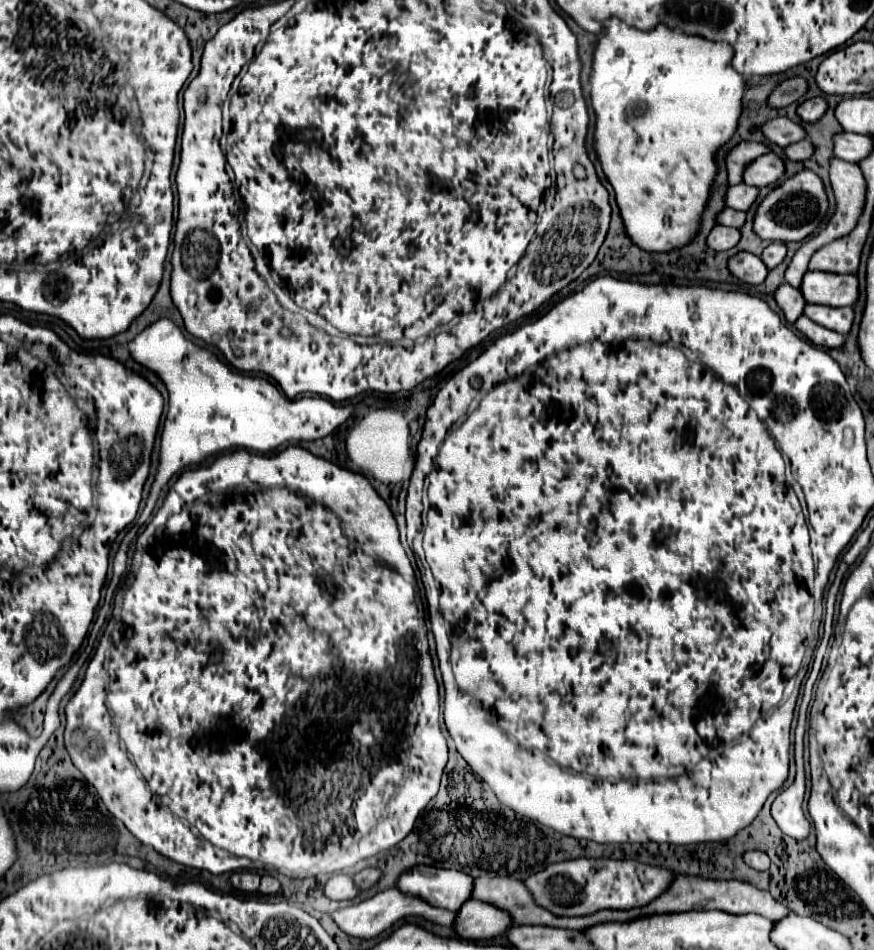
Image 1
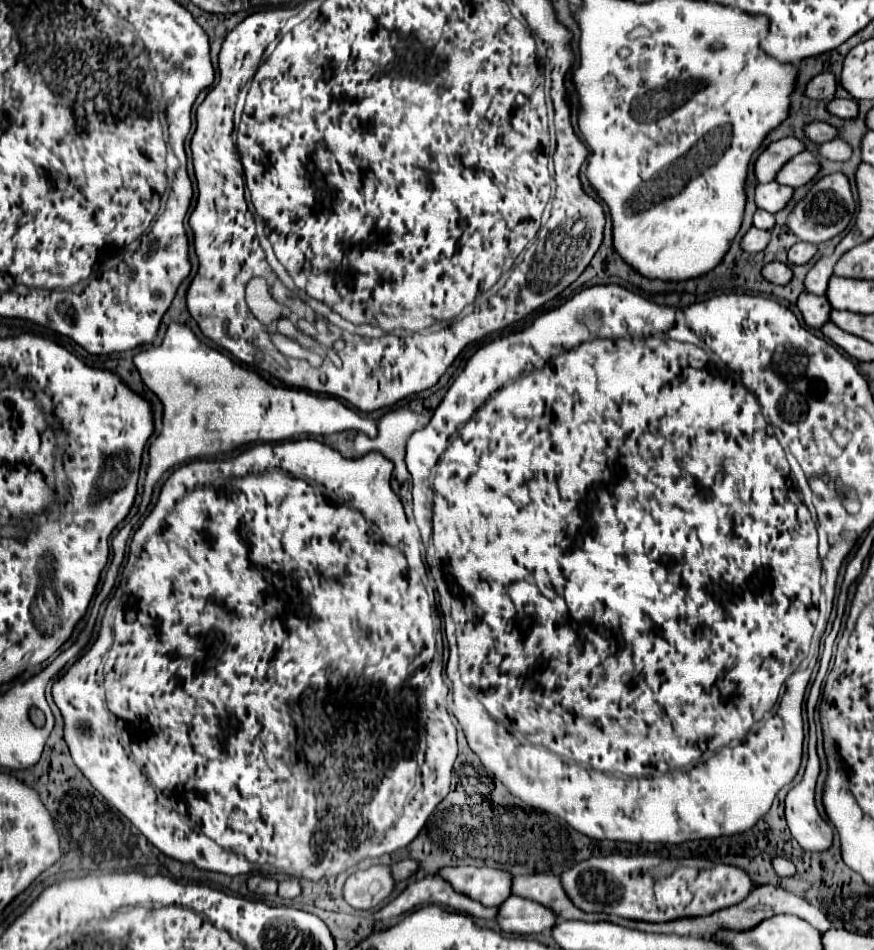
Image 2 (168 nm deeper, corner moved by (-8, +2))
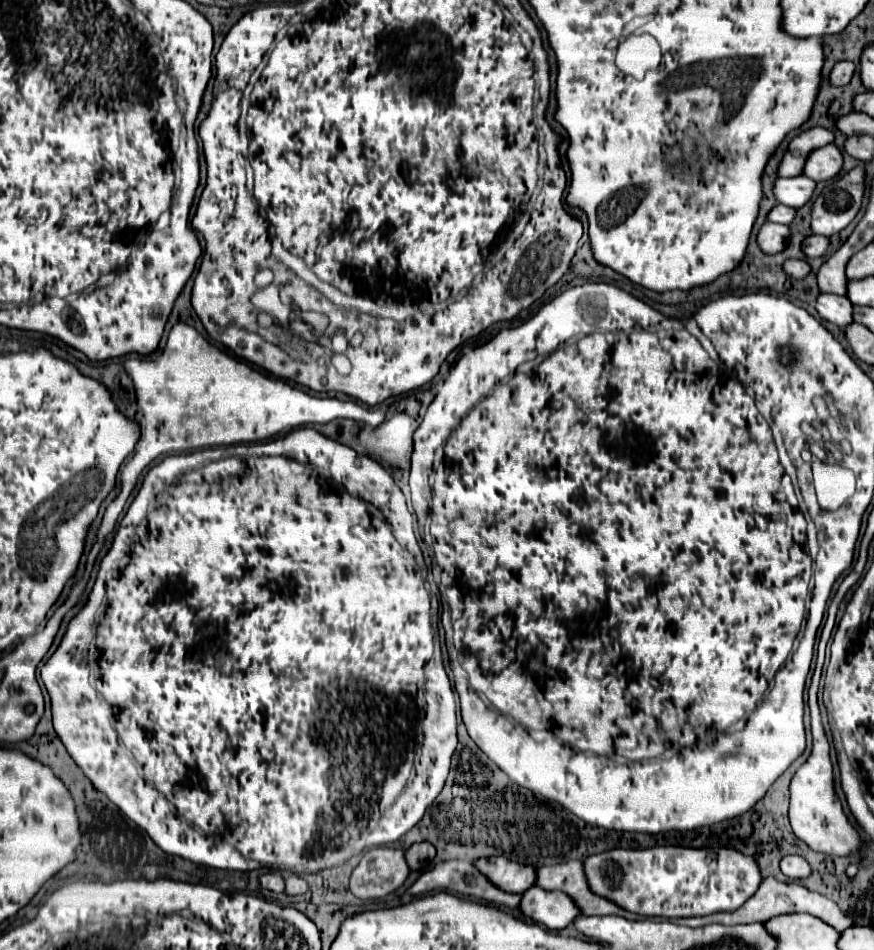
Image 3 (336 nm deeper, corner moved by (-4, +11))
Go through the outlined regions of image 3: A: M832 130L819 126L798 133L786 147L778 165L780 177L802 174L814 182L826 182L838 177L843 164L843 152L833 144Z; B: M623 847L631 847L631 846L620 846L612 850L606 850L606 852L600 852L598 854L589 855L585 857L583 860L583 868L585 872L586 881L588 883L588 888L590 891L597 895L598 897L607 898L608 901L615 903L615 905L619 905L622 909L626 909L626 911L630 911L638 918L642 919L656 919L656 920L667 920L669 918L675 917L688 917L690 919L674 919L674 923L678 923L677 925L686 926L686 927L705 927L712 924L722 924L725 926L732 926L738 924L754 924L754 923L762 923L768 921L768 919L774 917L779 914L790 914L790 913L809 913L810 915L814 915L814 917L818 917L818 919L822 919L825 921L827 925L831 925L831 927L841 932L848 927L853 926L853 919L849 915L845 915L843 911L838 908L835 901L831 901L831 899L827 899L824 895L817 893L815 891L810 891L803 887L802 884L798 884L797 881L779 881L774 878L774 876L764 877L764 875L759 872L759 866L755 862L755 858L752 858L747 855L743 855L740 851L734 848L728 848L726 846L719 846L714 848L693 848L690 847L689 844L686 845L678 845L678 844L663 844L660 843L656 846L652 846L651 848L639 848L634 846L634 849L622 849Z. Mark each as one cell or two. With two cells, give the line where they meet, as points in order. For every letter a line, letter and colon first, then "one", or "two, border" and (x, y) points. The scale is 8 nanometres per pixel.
A: two, border (832, 144), (828, 143), (814, 148), (805, 158), (802, 173)
B: two, border (764, 877), (753, 894), (737, 908), (714, 911), (702, 916), (688, 917)

